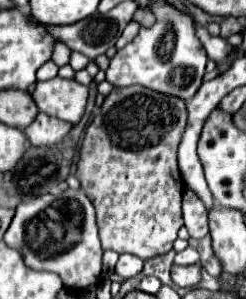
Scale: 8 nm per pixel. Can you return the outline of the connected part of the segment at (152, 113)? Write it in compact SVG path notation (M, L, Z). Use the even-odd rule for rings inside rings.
M127 86L127 88L113 88L109 96L105 96L103 104L101 104L101 114L97 114L93 118L93 122L89 124L85 138L83 138L83 146L79 150L79 162L77 162L77 178L81 182L81 190L87 194L87 198L93 202L95 210L97 210L97 228L99 228L99 238L101 238L101 246L103 250L115 250L117 254L135 254L139 258L153 258L157 254L165 254L173 248L173 242L177 238L179 228L183 226L183 216L181 216L181 196L183 196L183 180L181 180L181 172L177 166L177 148L183 136L187 124L187 104L185 100L177 98L177 96L167 96L167 94L159 94L153 92L145 86Z

